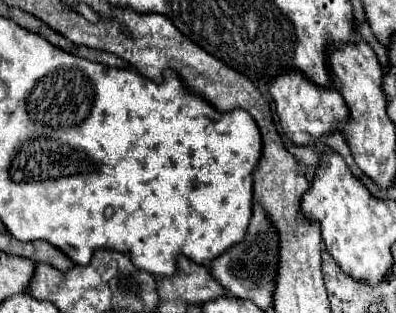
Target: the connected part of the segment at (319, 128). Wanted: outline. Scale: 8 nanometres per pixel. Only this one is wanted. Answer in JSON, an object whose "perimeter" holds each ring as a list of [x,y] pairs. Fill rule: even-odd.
{"perimeter":[[[297,70],[281,72],[273,82],[269,82],[269,92],[283,132],[299,146],[311,144],[317,140],[317,136],[327,136],[331,130],[341,130],[349,116],[347,104],[337,90],[315,86]]]}

